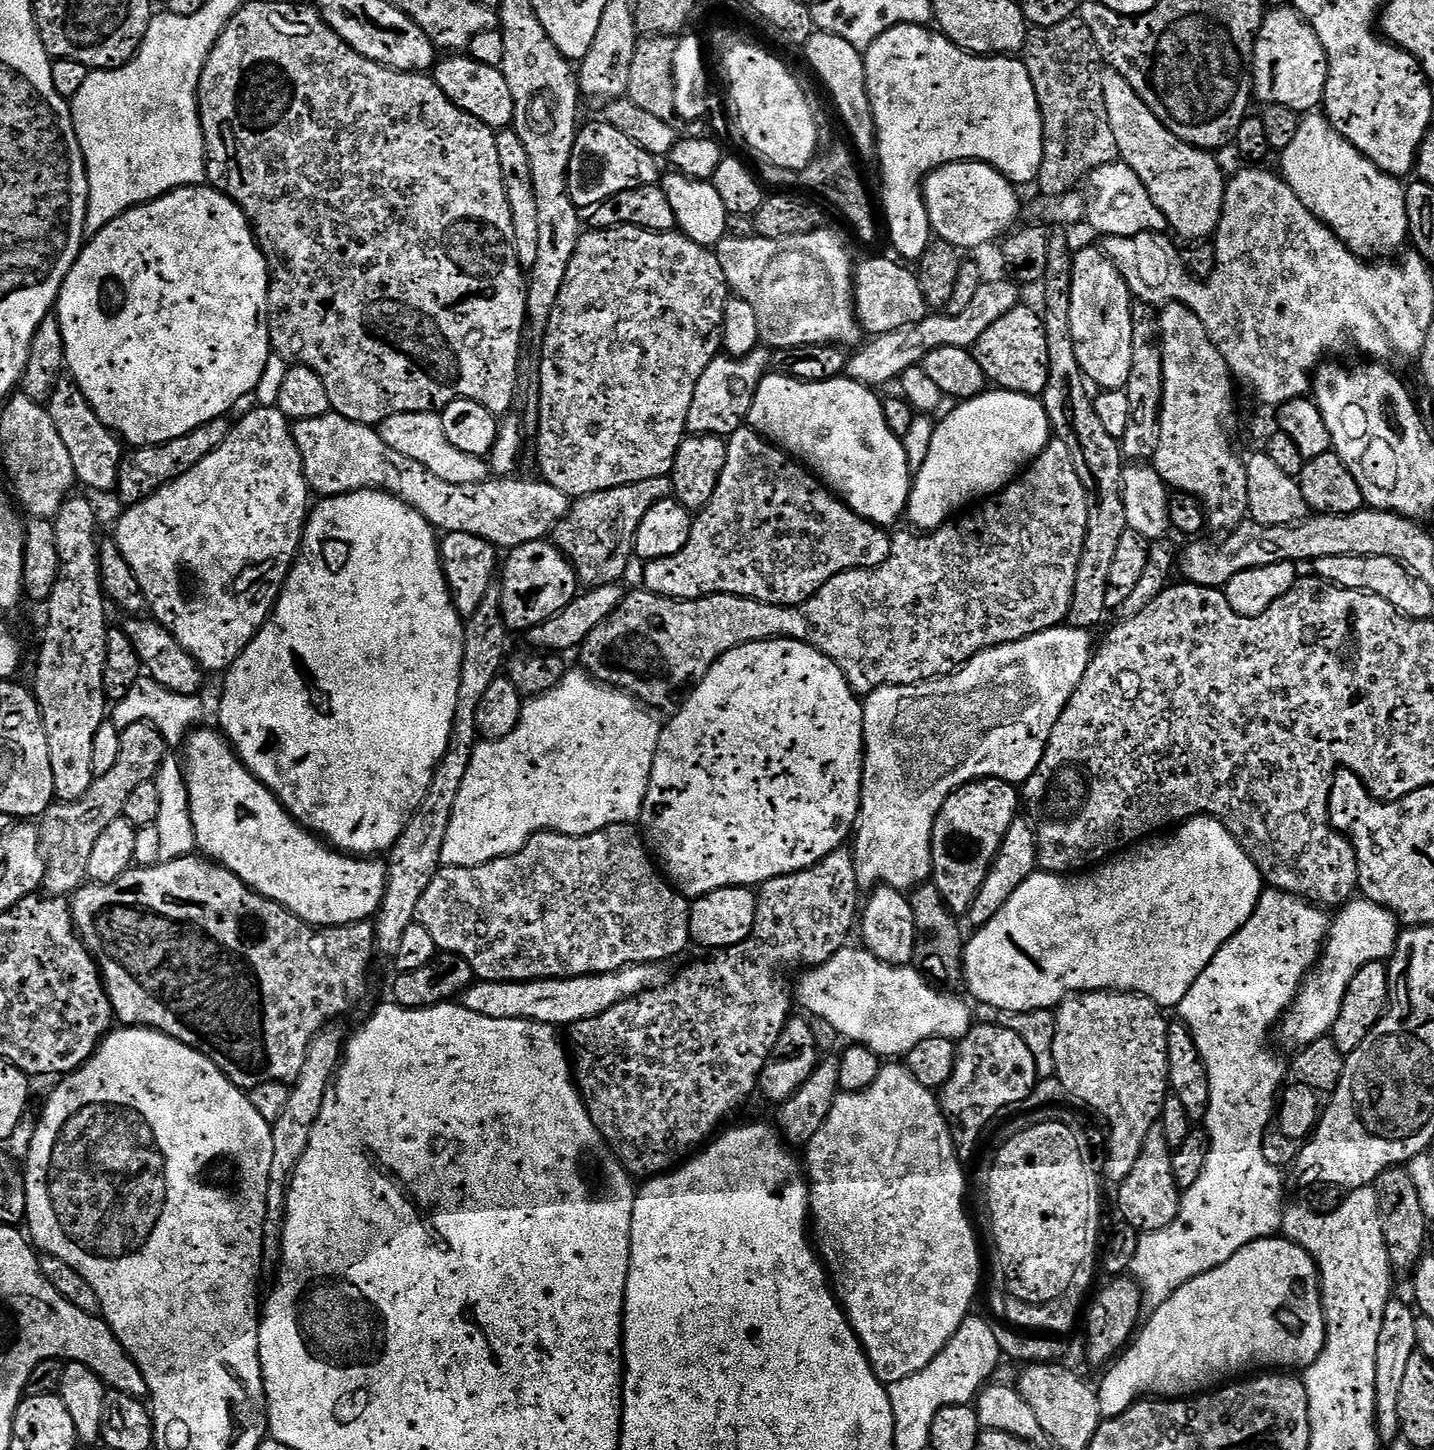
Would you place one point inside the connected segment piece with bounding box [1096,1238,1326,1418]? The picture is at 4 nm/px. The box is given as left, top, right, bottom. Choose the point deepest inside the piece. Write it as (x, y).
(1263, 1310)

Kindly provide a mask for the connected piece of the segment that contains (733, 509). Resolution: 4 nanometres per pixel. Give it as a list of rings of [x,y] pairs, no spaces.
[[[751,426],[739,428],[733,436],[727,437],[726,443],[728,453],[726,466],[722,466],[722,478],[718,478],[718,486],[714,486],[714,498],[710,498],[707,506],[695,513],[686,546],[682,546],[682,550],[678,550],[678,554],[670,558],[649,560],[643,565],[643,587],[647,591],[653,592],[656,596],[667,596],[670,600],[678,601],[701,600],[704,596],[747,596],[750,600],[761,600],[767,604],[801,604],[810,599],[822,586],[826,586],[830,578],[848,572],[851,568],[876,568],[882,562],[886,562],[886,558],[890,558],[892,536],[884,533],[879,523],[863,520],[858,513],[850,510],[835,492],[825,487],[803,463],[797,462],[783,448],[772,442],[767,444]]]

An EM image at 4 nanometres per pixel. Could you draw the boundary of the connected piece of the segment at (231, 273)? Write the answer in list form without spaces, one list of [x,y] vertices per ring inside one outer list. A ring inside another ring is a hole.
[[[197,186],[195,188],[175,188],[173,192],[168,192],[165,196],[160,196],[156,200],[152,200],[149,204],[139,204],[136,208],[131,208],[129,212],[124,212],[118,218],[114,218],[101,230],[95,233],[81,248],[78,258],[74,262],[74,266],[70,270],[70,274],[66,274],[64,285],[60,288],[60,296],[56,300],[54,315],[60,319],[62,326],[62,338],[64,339],[64,363],[67,371],[78,382],[78,386],[82,386],[82,394],[86,394],[86,398],[90,398],[90,406],[94,406],[94,414],[98,414],[98,418],[102,418],[102,422],[109,428],[111,432],[116,433],[125,445],[131,446],[133,449],[149,448],[155,444],[165,444],[174,438],[182,438],[186,434],[190,434],[194,430],[211,425],[211,420],[216,420],[219,416],[224,416],[243,396],[251,397],[255,393],[258,386],[258,378],[262,378],[262,370],[266,370],[266,362],[268,357],[273,355],[272,343],[270,342],[270,334],[268,333],[268,286],[270,283],[270,273],[268,271],[268,260],[262,254],[260,245],[256,243],[256,236],[252,233],[252,225],[244,216],[244,211],[234,203],[230,197],[223,196],[218,189],[211,186]]]

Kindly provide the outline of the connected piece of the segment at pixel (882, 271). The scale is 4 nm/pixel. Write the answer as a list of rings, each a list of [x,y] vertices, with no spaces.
[[[876,256],[861,264],[859,261],[854,268],[856,319],[869,337],[902,330],[911,324],[923,324],[929,319],[930,309],[922,294],[919,275],[913,269],[911,272],[908,269],[911,267],[905,266],[899,259],[891,259]]]

